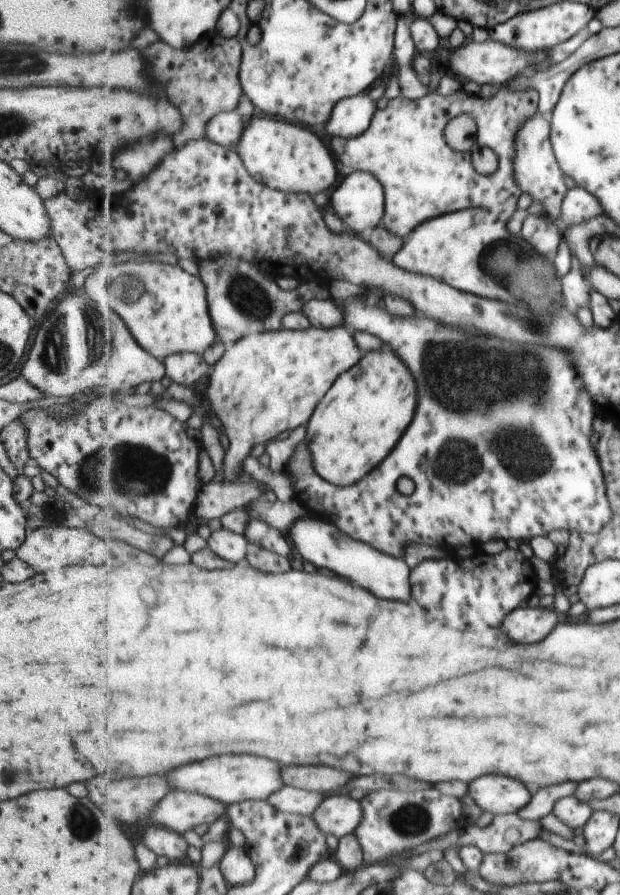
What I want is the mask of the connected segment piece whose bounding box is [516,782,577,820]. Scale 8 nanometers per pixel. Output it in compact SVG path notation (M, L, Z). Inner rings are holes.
M564 782L563 784L536 790L533 794L533 798L531 798L531 802L529 802L525 808L521 808L519 812L516 812L517 816L524 820L540 819L542 816L553 811L557 800L575 794L576 786L576 783Z

